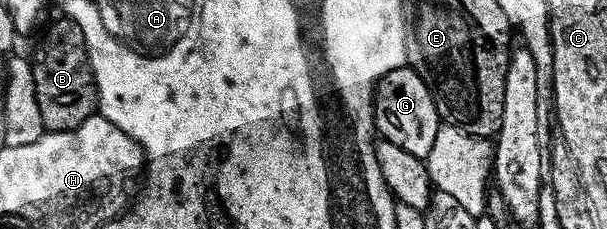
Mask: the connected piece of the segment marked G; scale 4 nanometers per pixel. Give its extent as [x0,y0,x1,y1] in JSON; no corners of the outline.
[373,65,440,161]

